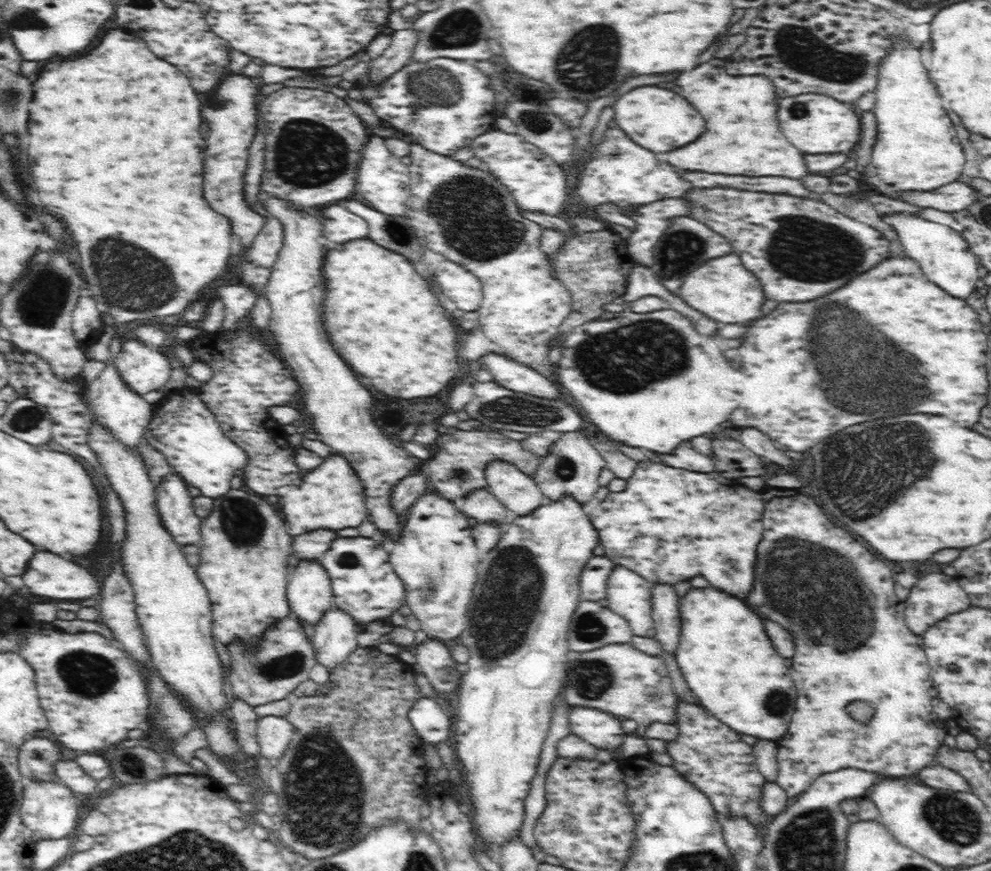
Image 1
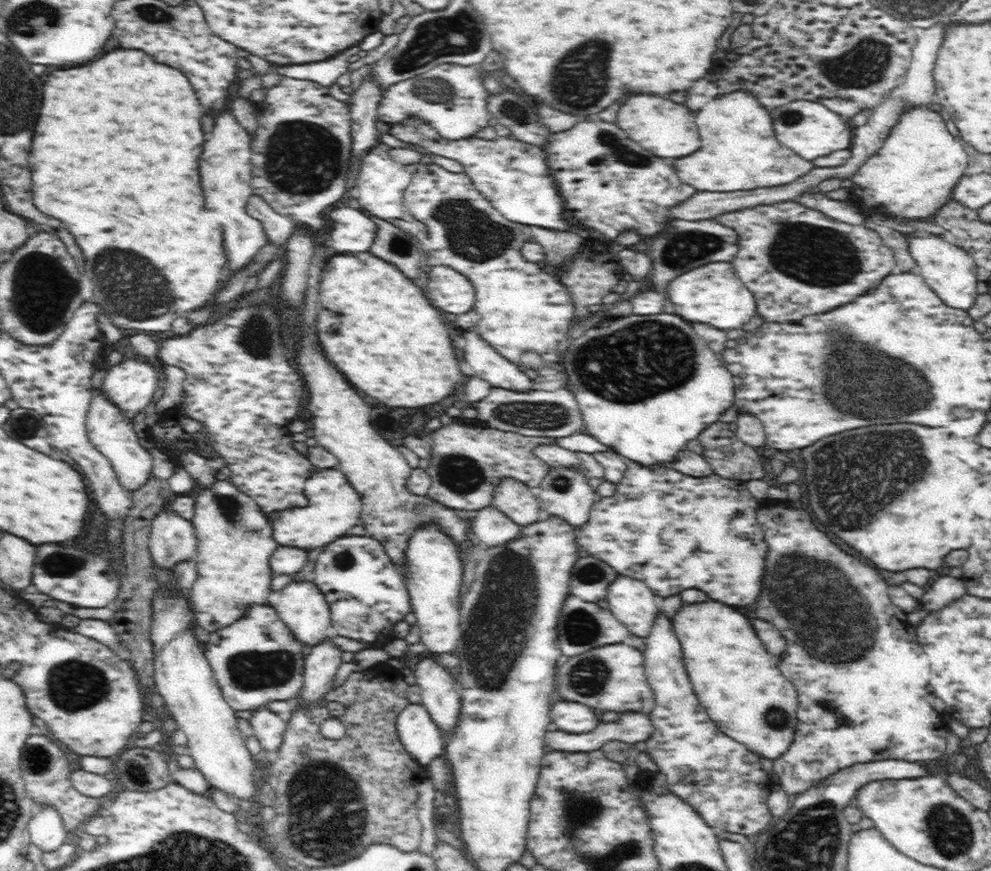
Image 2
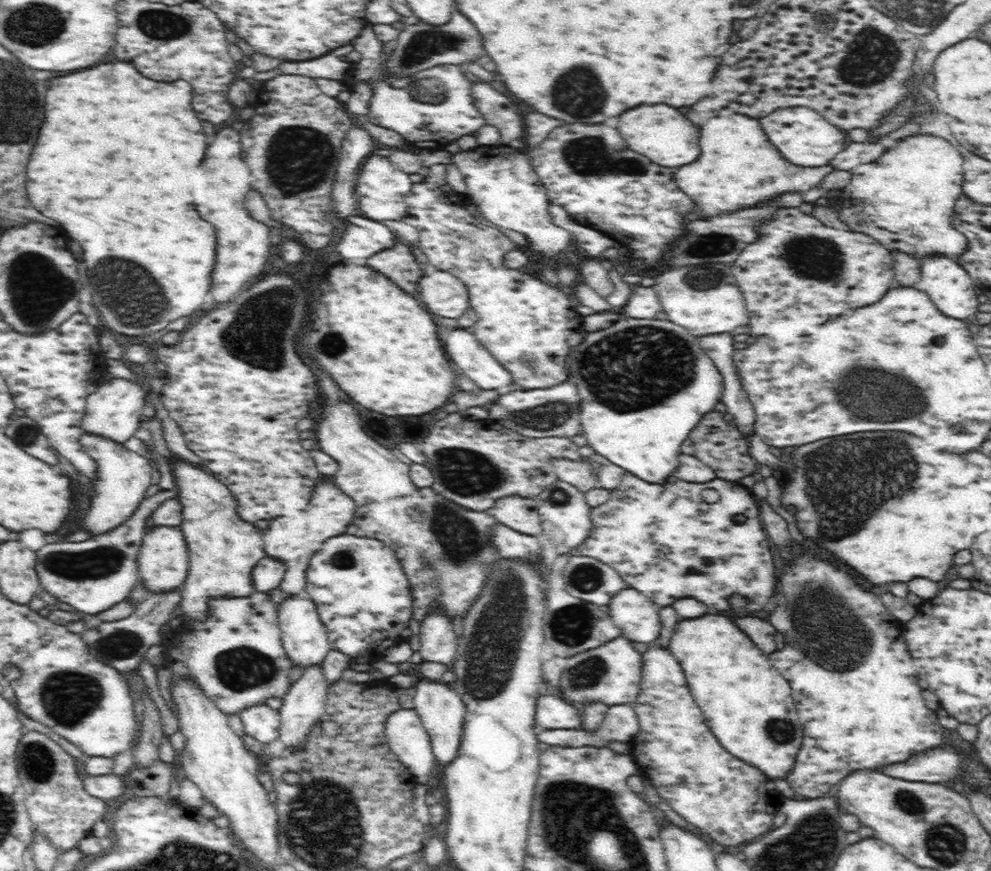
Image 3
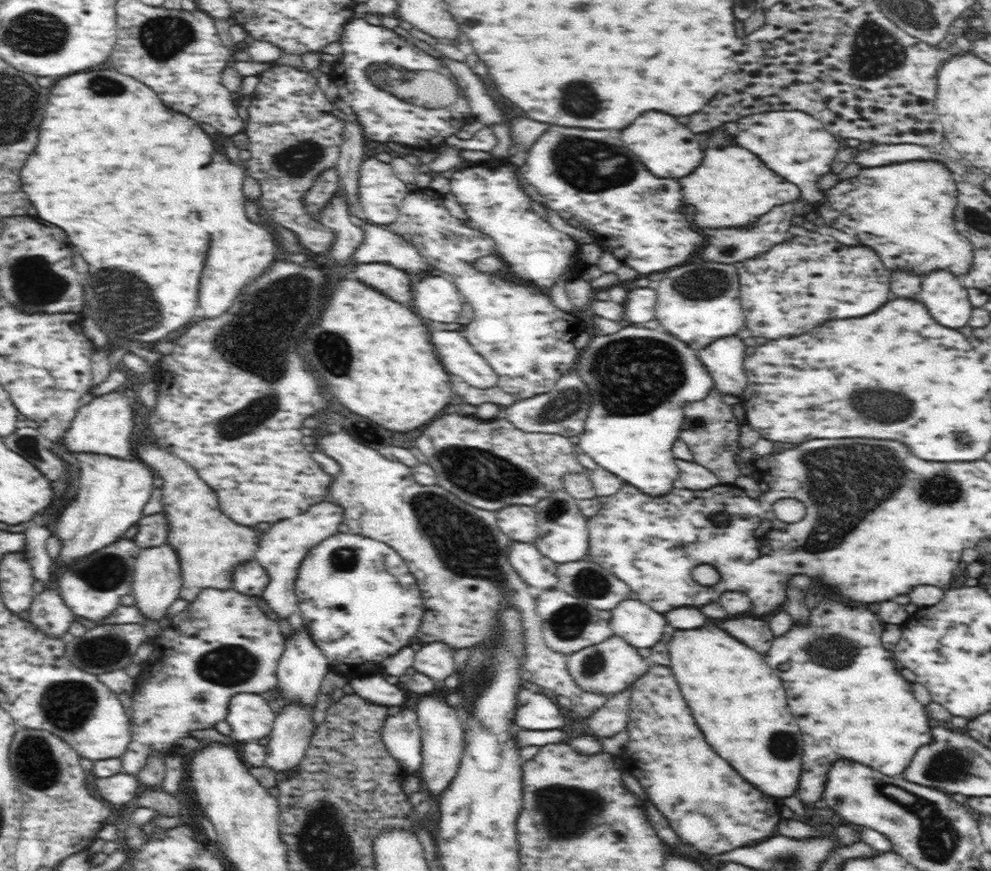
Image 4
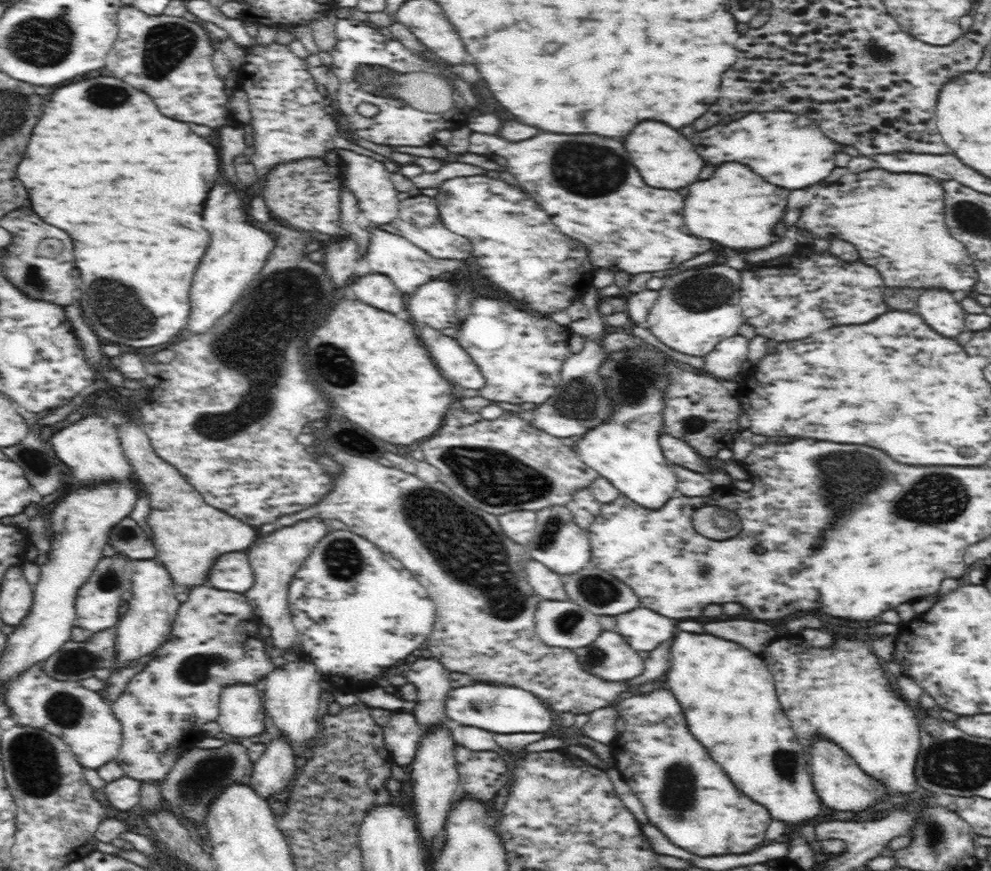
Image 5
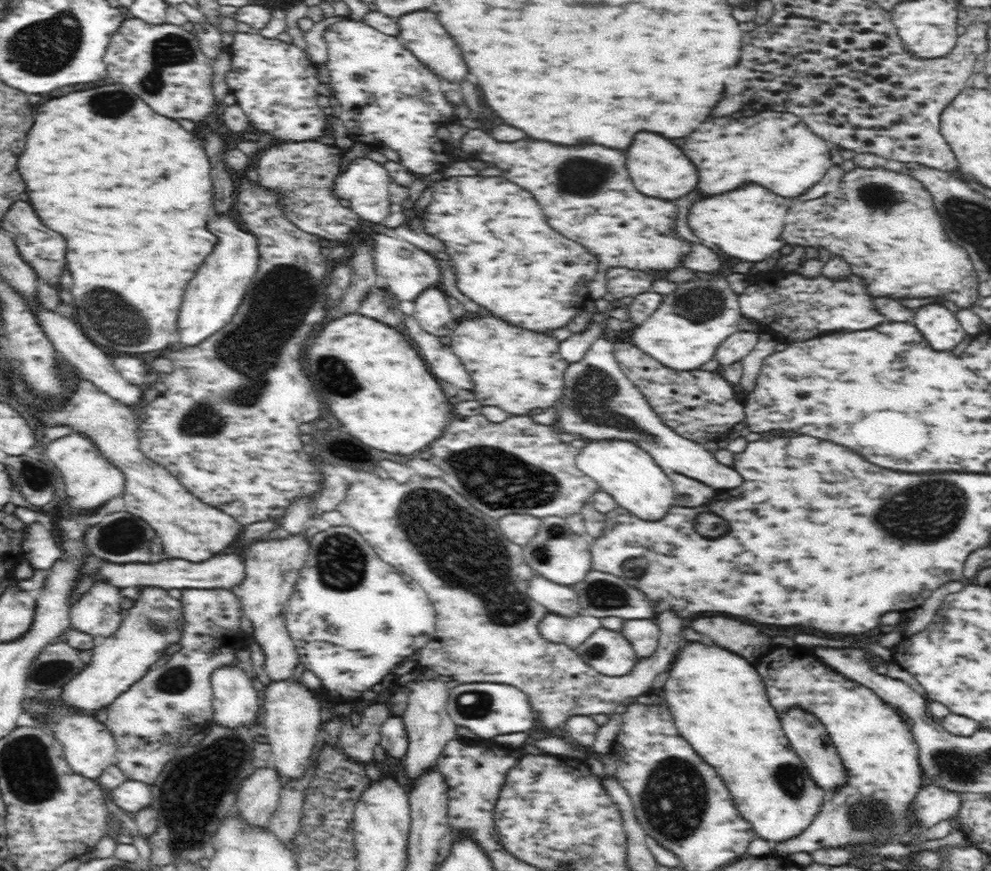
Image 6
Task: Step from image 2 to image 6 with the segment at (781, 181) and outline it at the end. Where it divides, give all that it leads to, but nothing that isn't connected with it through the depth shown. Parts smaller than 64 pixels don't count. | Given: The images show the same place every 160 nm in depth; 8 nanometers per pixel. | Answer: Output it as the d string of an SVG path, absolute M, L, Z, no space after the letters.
M746 186L746 190L732 190L730 194L722 194L722 198L694 202L689 212L688 226L700 240L718 246L724 254L738 260L756 262L756 267L767 265L758 262L766 260L784 246L780 236L786 224L788 198L770 194L770 190L762 190L762 186Z

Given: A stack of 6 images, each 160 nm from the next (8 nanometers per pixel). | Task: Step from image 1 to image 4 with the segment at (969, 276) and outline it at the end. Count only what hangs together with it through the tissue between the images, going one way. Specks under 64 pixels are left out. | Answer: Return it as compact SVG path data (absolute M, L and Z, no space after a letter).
M938 270L928 277L922 277L916 300L926 304L934 320L948 328L966 326L975 310L969 300L968 289L962 285L960 279L946 270Z

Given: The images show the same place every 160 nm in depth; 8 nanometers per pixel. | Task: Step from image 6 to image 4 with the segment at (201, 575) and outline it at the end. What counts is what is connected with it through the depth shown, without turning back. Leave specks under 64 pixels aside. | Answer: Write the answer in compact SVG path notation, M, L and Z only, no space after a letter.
M248 561L234 566L234 582L232 586L239 593L257 597L262 594L266 584L270 582L270 577L266 574L266 569L258 564L258 561Z

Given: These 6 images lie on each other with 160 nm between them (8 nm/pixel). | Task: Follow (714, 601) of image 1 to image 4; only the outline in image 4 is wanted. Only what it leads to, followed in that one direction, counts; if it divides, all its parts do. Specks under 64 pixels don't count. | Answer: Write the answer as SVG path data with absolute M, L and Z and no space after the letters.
M718 626L678 630L667 645L670 670L708 744L724 760L728 760L742 774L742 778L758 786L764 794L774 798L788 798L796 794L796 786L800 784L802 776L803 735L790 708L786 706L782 680L772 674L772 668L768 668L764 658L758 652L750 650L750 646L736 642L734 636L720 630Z

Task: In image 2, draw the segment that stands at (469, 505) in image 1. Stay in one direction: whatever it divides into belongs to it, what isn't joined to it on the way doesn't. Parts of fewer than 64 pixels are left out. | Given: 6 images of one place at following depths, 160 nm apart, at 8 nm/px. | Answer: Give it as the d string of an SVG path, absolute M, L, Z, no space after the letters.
M491 505L471 514L471 531L478 540L482 540L489 547L505 545L520 536L521 526Z

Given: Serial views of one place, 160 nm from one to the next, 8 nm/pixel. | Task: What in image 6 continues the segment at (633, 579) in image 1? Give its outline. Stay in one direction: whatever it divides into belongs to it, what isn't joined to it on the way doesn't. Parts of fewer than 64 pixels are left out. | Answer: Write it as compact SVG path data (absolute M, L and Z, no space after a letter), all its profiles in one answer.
M634 619L623 621L622 634L630 641L632 648L636 650L636 656L648 658L654 654L660 636L658 626L652 619Z

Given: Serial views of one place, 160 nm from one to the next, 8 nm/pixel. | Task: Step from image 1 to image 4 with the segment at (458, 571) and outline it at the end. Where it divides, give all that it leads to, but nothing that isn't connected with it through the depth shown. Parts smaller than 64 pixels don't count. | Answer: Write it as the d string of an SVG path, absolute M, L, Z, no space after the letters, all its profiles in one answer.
M440 642L426 644L416 652L412 668L434 680L444 680L446 676L454 674L454 652Z

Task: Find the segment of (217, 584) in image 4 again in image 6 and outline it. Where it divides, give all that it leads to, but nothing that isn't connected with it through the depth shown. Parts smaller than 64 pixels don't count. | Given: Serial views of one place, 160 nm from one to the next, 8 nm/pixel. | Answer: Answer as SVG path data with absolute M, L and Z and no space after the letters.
M78 378L76 390L72 392L72 396L66 404L48 408L46 412L34 412L34 416L38 416L38 420L42 424L50 424L50 426L68 424L68 426L72 426L76 433L80 433L82 437L90 440L91 444L94 444L94 448L98 449L98 452L102 453L102 456L106 457L110 464L122 471L125 478L125 489L123 490L125 510L138 516L155 530L156 540L161 542L163 552L168 554L169 559L181 558L188 560L188 562L204 562L217 553L224 552L226 548L230 548L234 544L234 540L238 540L243 526L224 511L196 498L166 467L151 461L140 450L139 420L136 420L135 412L136 410L108 396L88 380Z

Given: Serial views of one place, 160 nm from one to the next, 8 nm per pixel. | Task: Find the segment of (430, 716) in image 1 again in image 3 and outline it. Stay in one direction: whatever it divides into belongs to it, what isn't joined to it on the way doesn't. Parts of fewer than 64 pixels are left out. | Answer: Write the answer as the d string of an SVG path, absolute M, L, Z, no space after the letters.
M401 708L385 723L385 739L400 762L413 774L417 782L427 785L431 780L436 757L427 730L416 709Z

